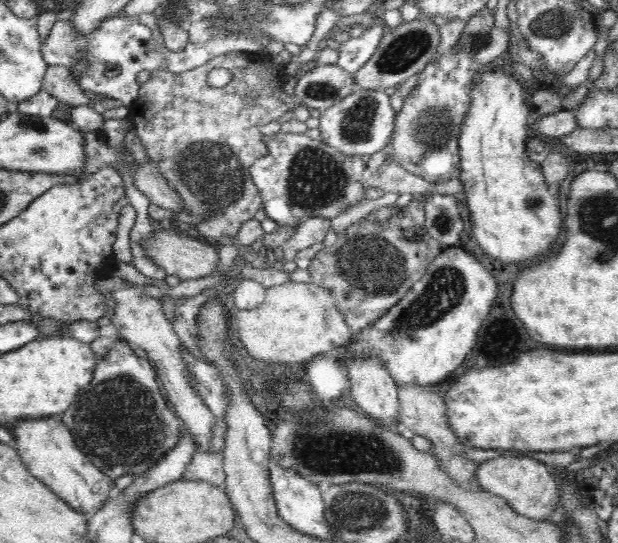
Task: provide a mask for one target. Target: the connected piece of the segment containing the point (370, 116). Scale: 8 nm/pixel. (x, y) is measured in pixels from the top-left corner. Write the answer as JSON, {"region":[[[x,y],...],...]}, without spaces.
{"region":[[[356,85],[349,96],[322,112],[318,129],[325,143],[347,156],[372,155],[387,147],[395,128],[396,116],[386,91],[363,89]]]}

